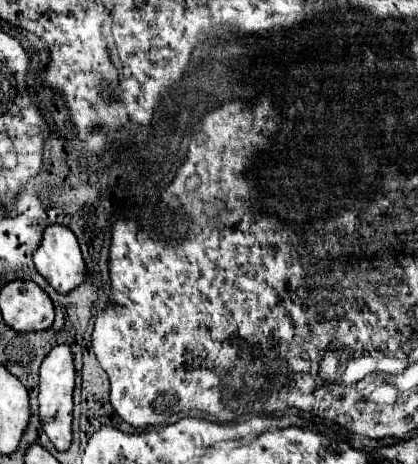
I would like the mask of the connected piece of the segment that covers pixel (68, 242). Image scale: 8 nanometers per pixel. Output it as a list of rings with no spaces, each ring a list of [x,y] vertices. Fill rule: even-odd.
[[[48,225],[32,255],[36,271],[58,291],[68,293],[86,279],[86,265],[76,235],[66,225]]]

